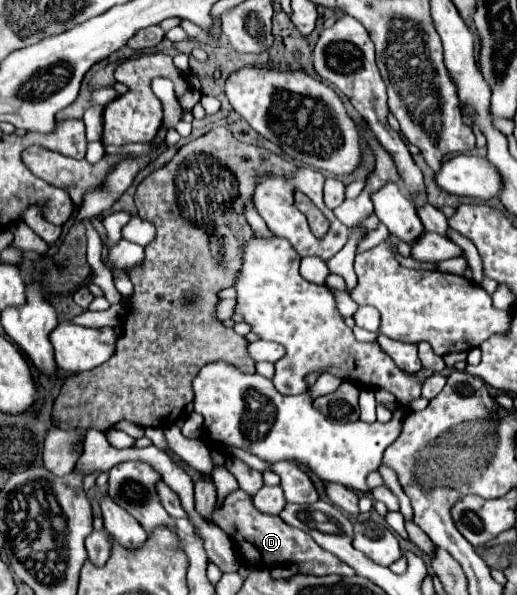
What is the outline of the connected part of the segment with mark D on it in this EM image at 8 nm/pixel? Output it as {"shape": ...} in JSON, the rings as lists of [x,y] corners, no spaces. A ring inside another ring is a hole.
{"shape":[[[241,489],[227,495],[221,509],[215,509],[213,521],[233,539],[235,551],[245,557],[249,563],[253,561],[255,567],[271,567],[271,565],[285,565],[285,563],[299,563],[303,573],[315,573],[315,575],[331,575],[337,573],[341,576],[353,576],[355,571],[347,563],[339,561],[333,553],[327,553],[307,533],[301,529],[295,529],[281,521],[281,517],[265,515],[253,507],[253,501],[247,493]],[[243,543],[243,545],[241,545]]]}

